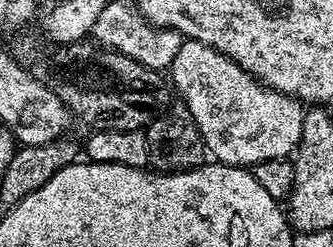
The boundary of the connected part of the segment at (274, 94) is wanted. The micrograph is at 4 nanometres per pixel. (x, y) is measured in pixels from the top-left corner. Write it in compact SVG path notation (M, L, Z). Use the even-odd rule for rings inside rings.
M185 40L169 67L171 82L193 116L208 155L225 166L253 168L265 160L290 159L302 134L304 103L264 86L229 56L200 42Z

